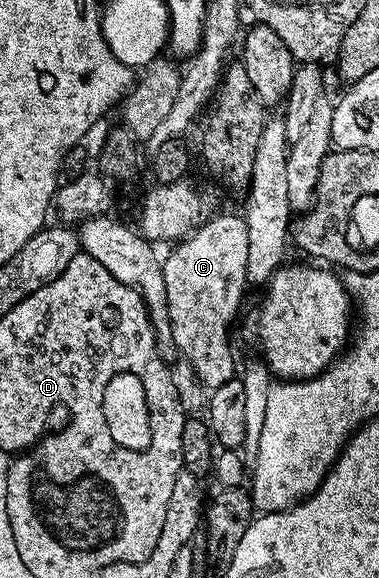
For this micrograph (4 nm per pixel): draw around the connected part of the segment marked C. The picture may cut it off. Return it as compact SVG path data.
M221 213L194 228L188 239L182 239L161 262L163 283L167 283L167 319L171 323L173 349L189 360L193 373L212 391L223 383L234 380L233 349L229 346L229 324L237 317L241 292L247 289L247 223L244 216Z

